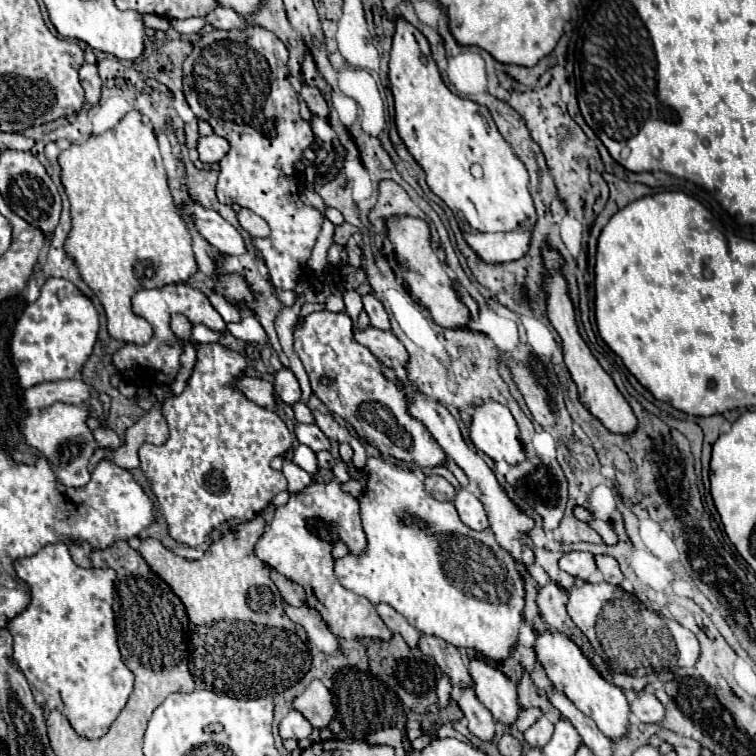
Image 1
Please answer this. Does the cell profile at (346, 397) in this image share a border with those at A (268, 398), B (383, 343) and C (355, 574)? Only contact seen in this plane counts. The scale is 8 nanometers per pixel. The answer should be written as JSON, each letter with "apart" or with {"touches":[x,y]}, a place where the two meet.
{"A":"apart","B":{"touches":[368,349]},"C":{"touches":[395,460]}}

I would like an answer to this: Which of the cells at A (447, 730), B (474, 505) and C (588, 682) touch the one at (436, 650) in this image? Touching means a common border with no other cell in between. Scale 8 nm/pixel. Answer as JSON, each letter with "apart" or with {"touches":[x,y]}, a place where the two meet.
{"A":"apart","B":"apart","C":"apart"}

